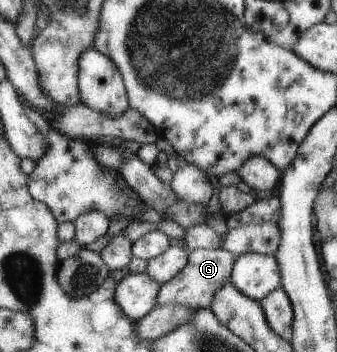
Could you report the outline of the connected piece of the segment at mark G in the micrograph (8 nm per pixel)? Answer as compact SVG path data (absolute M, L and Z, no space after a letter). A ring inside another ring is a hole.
M196 248L190 250L184 268L158 288L156 306L164 306L166 302L174 302L178 306L186 306L186 308L194 308L194 310L209 309L214 292L220 290L226 282L229 282L232 264L236 257L237 255L234 253L220 248Z

